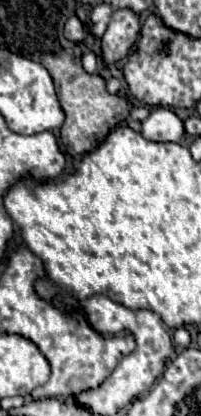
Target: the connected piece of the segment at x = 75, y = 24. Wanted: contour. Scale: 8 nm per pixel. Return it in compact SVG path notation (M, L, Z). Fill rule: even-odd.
M71 16L65 24L65 38L71 42L81 42L85 38L85 28L77 16Z

